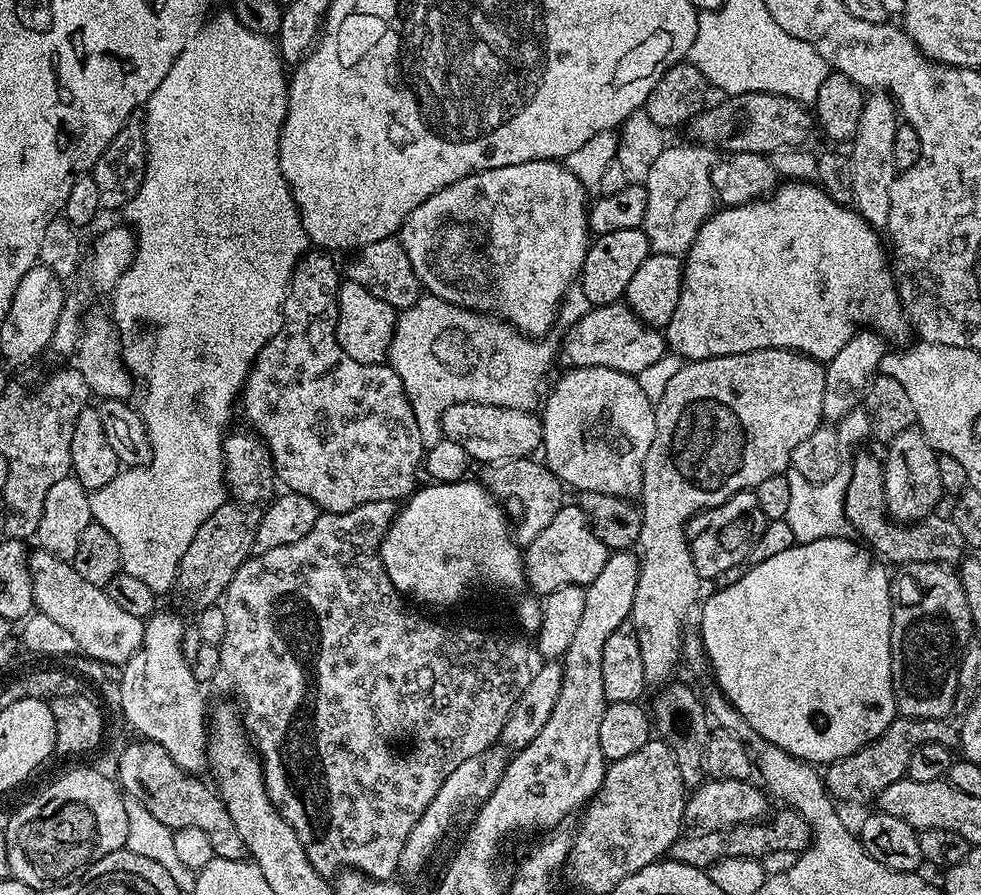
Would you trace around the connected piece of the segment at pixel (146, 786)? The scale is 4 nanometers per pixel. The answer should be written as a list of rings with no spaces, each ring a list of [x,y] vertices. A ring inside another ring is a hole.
[[[137,739],[125,752],[119,753],[120,761],[116,764],[115,779],[119,787],[131,799],[137,800],[169,828],[175,830],[194,826],[210,838],[213,857],[221,856],[227,860],[243,860],[248,856],[242,834],[234,826],[226,806],[211,787],[200,781],[199,775],[184,771],[174,762],[174,758],[158,742]]]

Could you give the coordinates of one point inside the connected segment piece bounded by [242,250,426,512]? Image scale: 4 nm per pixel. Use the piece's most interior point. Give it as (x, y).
(342, 432)

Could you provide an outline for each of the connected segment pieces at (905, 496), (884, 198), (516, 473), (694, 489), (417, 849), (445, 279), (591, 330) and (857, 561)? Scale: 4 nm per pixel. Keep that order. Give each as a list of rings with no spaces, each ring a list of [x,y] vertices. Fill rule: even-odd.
[[[913,426],[902,430],[893,440],[887,441],[888,453],[883,453],[882,463],[884,466],[884,486],[882,489],[882,499],[885,509],[893,520],[899,520],[902,524],[911,524],[914,520],[921,520],[933,515],[940,504],[940,499],[946,496],[942,486],[942,477],[938,475],[938,453],[933,448],[930,441],[924,437],[919,427]]]
[[[876,90],[865,99],[862,119],[858,121],[856,135],[850,141],[852,152],[848,156],[850,174],[854,174],[854,198],[851,207],[880,230],[890,218],[890,186],[898,175],[894,162],[894,134],[898,123],[898,109],[889,93]]]
[[[539,459],[505,460],[485,467],[483,471],[483,487],[487,488],[493,497],[497,496],[504,503],[503,511],[506,516],[506,511],[508,511],[508,516],[512,519],[513,526],[516,527],[515,539],[521,545],[526,546],[534,542],[534,538],[538,538],[538,534],[546,530],[546,526],[550,526],[554,514],[558,514],[558,510],[565,503],[565,489],[562,487],[562,481],[552,473],[547,464]]]
[[[767,348],[766,350],[750,350],[746,354],[726,354],[718,358],[706,358],[705,360],[694,360],[684,362],[674,378],[666,386],[666,390],[660,401],[654,404],[656,409],[656,429],[654,430],[654,442],[650,442],[650,450],[646,454],[646,462],[642,470],[642,486],[638,497],[639,507],[642,509],[644,521],[640,527],[639,551],[644,551],[644,557],[639,557],[640,573],[634,590],[634,602],[632,603],[632,614],[630,627],[638,638],[638,650],[642,650],[642,666],[644,667],[645,685],[660,684],[664,686],[673,679],[676,667],[682,664],[682,649],[684,646],[684,619],[700,592],[702,577],[694,566],[692,551],[688,548],[688,534],[686,525],[692,517],[704,512],[707,508],[718,506],[726,502],[734,494],[756,489],[759,484],[766,482],[766,478],[785,475],[792,462],[792,455],[797,446],[805,438],[810,438],[814,430],[822,426],[824,415],[822,414],[822,390],[826,390],[826,378],[824,377],[825,365],[819,360],[803,356],[801,352],[791,352],[785,348]]]
[[[485,750],[478,753],[477,756],[466,758],[442,782],[438,794],[434,794],[430,806],[426,806],[426,810],[416,820],[416,825],[413,826],[406,838],[399,865],[403,871],[416,872],[419,868],[426,867],[428,859],[435,854],[436,847],[443,842],[444,835],[451,830],[456,815],[463,808],[473,807],[472,809],[475,809],[483,804],[486,798],[490,798],[490,794],[494,794],[494,790],[504,773],[506,756],[500,752],[492,751]]]
[[[531,160],[522,162],[518,166],[498,166],[485,172],[471,172],[466,178],[438,190],[426,202],[422,202],[408,215],[406,222],[401,226],[398,239],[409,255],[410,263],[414,268],[414,274],[420,279],[421,289],[427,295],[437,296],[459,308],[471,308],[473,312],[491,314],[509,324],[517,332],[523,332],[529,338],[547,337],[552,323],[556,320],[556,311],[561,311],[568,292],[577,283],[580,271],[584,265],[584,259],[588,254],[590,243],[590,229],[588,226],[588,213],[590,211],[590,196],[584,184],[578,182],[574,174],[570,174],[568,168],[555,160]]]
[[[627,303],[589,307],[564,340],[565,365],[573,368],[609,368],[636,376],[666,353],[666,336],[659,328],[644,324],[631,312]]]
[[[852,538],[815,540],[809,544],[795,543],[790,550],[766,558],[766,562],[752,564],[734,586],[717,587],[717,592],[704,604],[700,612],[698,635],[704,643],[707,663],[712,664],[716,675],[715,687],[746,718],[746,722],[766,742],[774,742],[782,750],[813,766],[827,766],[835,760],[854,754],[892,725],[897,719],[896,699],[892,689],[892,651],[890,650],[890,626],[892,625],[892,590],[890,572],[867,547]]]

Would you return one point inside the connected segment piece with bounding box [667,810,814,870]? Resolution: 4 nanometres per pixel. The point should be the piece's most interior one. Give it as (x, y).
(788, 830)

